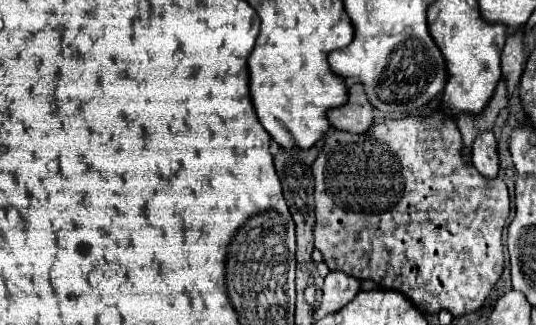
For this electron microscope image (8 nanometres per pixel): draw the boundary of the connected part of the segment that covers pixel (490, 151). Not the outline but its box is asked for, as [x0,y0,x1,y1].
[472,131,498,177]

